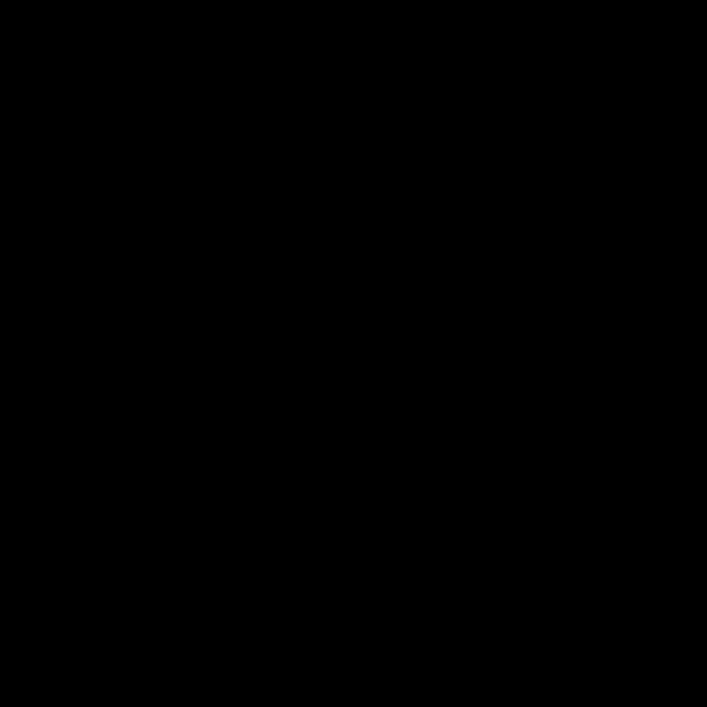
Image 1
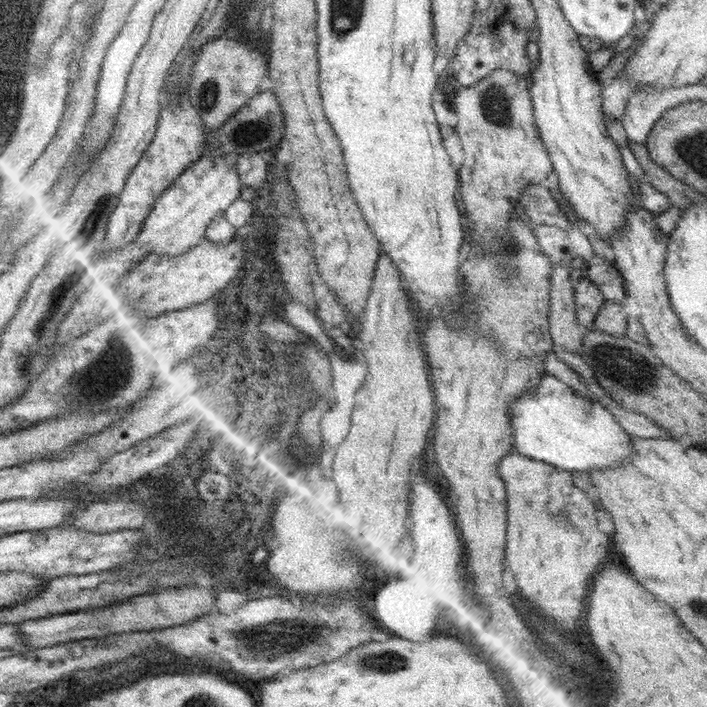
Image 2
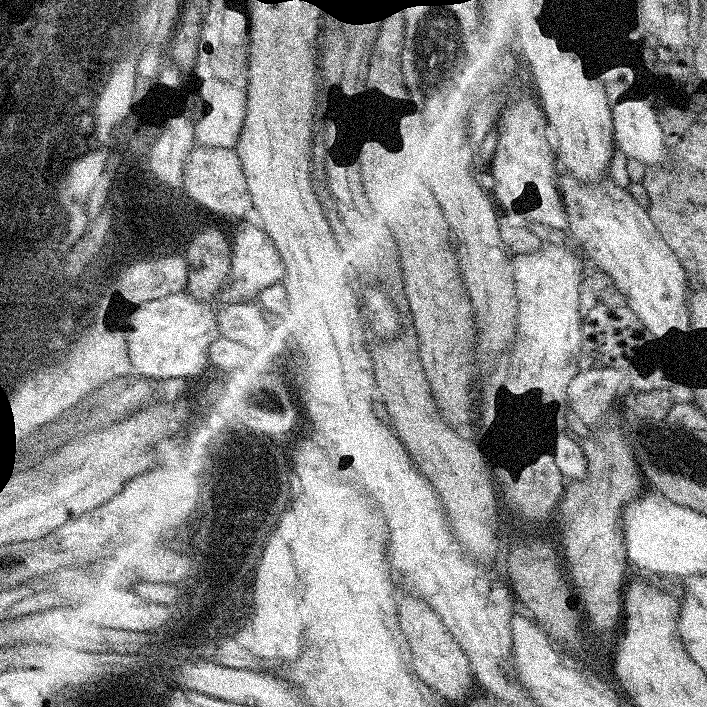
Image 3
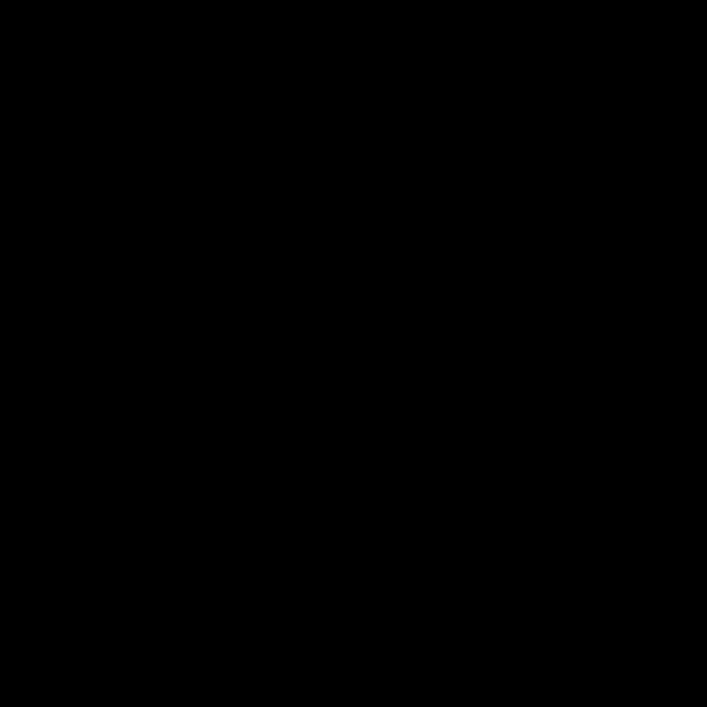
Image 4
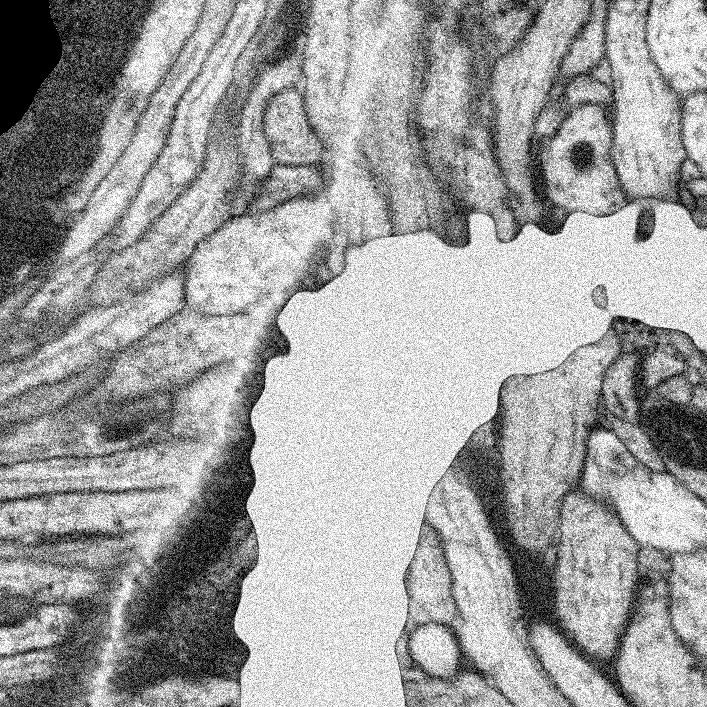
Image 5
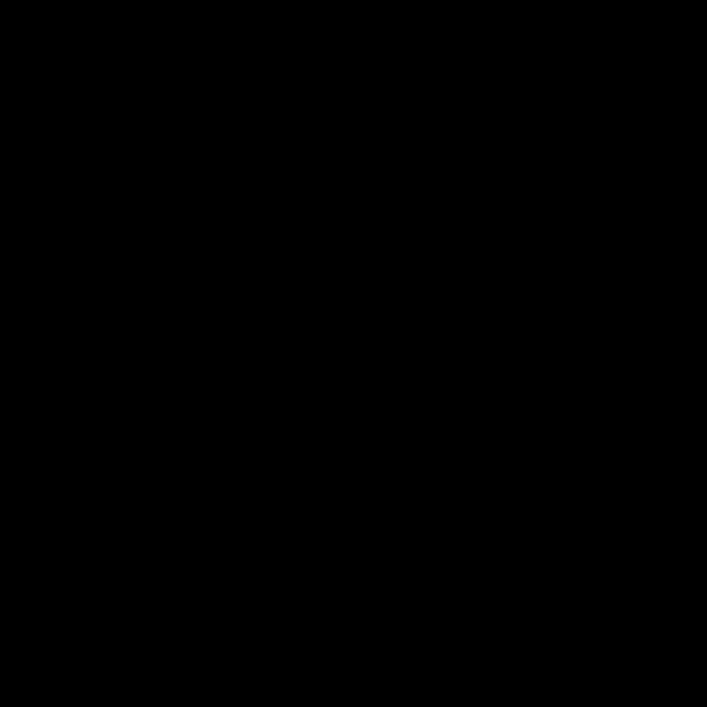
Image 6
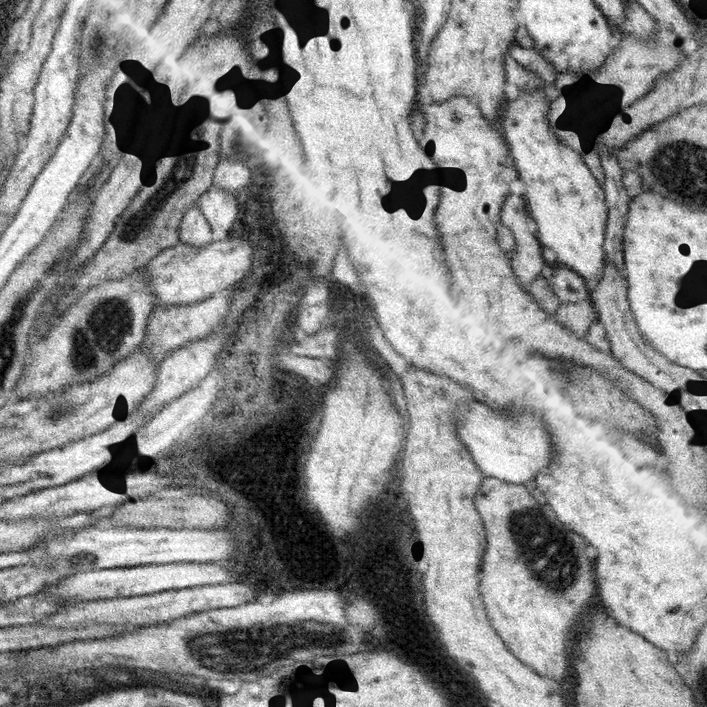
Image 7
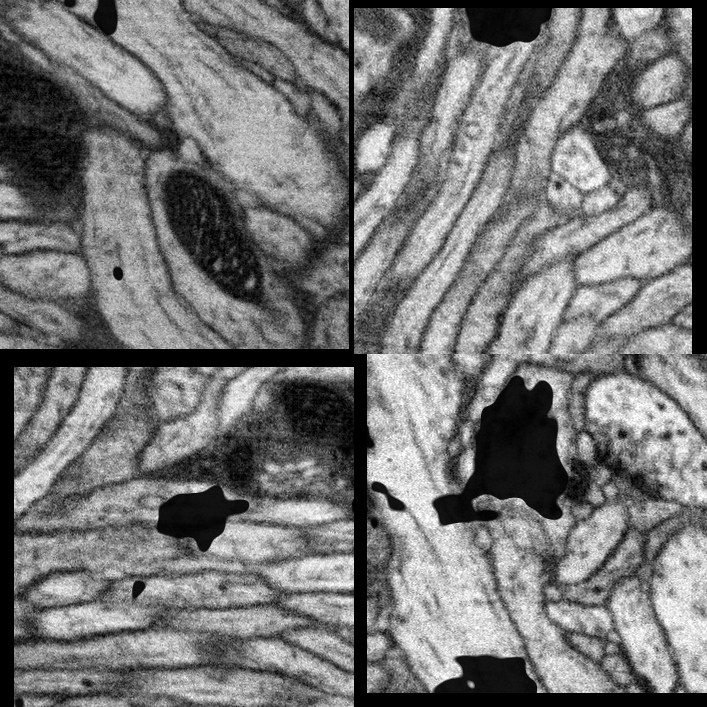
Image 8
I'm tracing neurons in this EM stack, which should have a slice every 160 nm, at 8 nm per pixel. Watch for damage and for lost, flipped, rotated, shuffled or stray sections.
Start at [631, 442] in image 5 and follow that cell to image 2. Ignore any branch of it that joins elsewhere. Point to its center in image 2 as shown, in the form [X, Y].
[635, 425]

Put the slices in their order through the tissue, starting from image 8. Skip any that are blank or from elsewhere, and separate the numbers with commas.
8, 7, 2, 5, 3

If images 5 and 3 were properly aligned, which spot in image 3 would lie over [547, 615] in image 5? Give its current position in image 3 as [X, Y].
[549, 642]

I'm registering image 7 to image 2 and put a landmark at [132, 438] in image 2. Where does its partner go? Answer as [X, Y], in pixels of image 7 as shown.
[95, 442]

